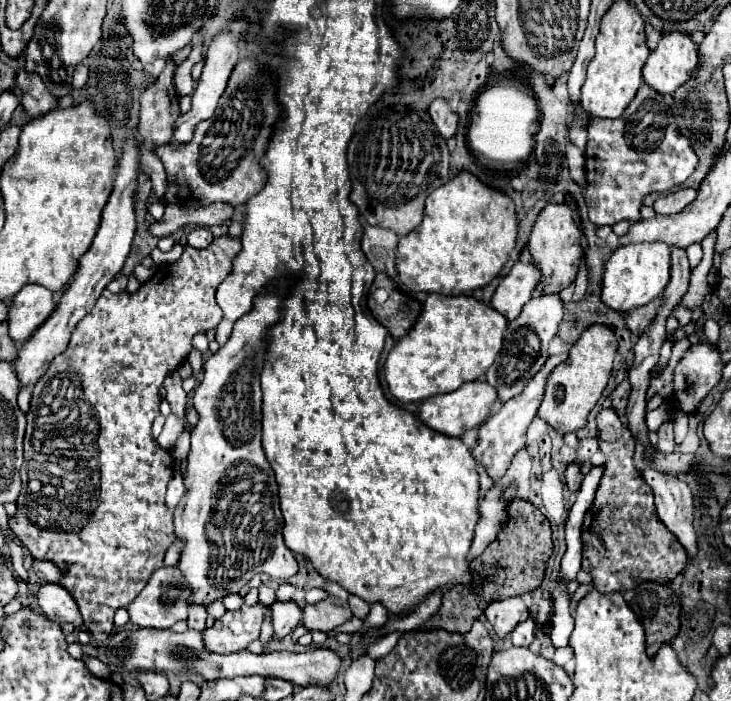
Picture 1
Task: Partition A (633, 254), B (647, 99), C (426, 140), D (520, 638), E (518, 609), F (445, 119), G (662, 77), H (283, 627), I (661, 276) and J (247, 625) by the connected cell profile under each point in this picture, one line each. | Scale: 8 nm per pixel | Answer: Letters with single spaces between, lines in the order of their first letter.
A I
B
C
D
E
F
G
H
J

